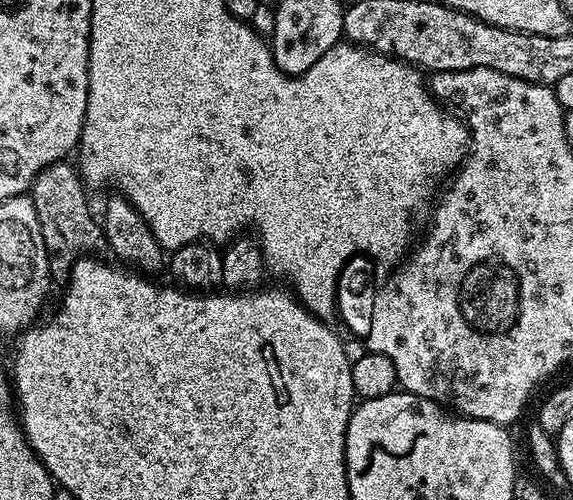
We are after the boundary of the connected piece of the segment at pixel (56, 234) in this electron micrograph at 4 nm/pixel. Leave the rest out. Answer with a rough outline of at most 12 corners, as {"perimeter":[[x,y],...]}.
{"perimeter":[[71,162],[42,169],[30,198],[53,280],[105,246]]}

